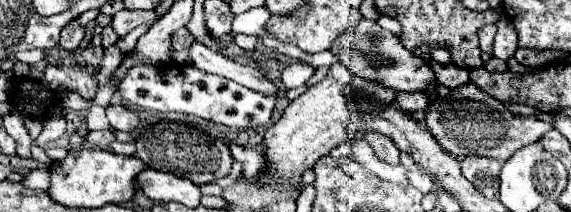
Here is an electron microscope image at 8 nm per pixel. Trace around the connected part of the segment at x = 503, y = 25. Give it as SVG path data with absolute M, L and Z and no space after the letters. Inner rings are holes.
M500 19L496 25L498 25L498 33L494 37L492 55L506 61L506 59L514 57L514 51L518 49L518 33L508 19Z

